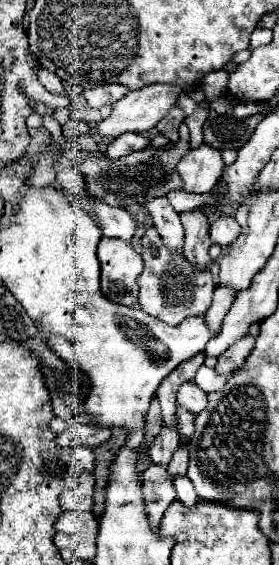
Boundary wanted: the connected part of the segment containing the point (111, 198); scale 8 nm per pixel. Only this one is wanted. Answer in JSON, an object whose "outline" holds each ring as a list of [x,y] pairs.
{"outline":[[[181,124],[179,140],[169,142],[163,148],[147,146],[139,152],[121,156],[119,160],[111,160],[107,156],[87,156],[77,164],[77,168],[85,176],[87,192],[91,192],[93,198],[99,198],[109,206],[129,206],[129,204],[141,204],[143,200],[149,200],[153,196],[165,196],[171,190],[179,190],[183,182],[175,166],[187,154],[187,150],[189,150],[189,128],[187,124]]]}

